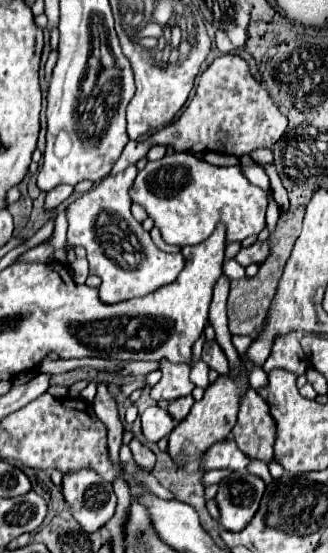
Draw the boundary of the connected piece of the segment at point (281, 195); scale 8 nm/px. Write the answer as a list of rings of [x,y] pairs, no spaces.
[[[257,162],[257,164],[259,164],[259,166],[263,166],[263,169],[269,176],[270,184],[273,189],[273,196],[278,206],[280,208],[288,208],[288,193],[281,182],[275,166],[273,164],[261,164],[261,162]]]

